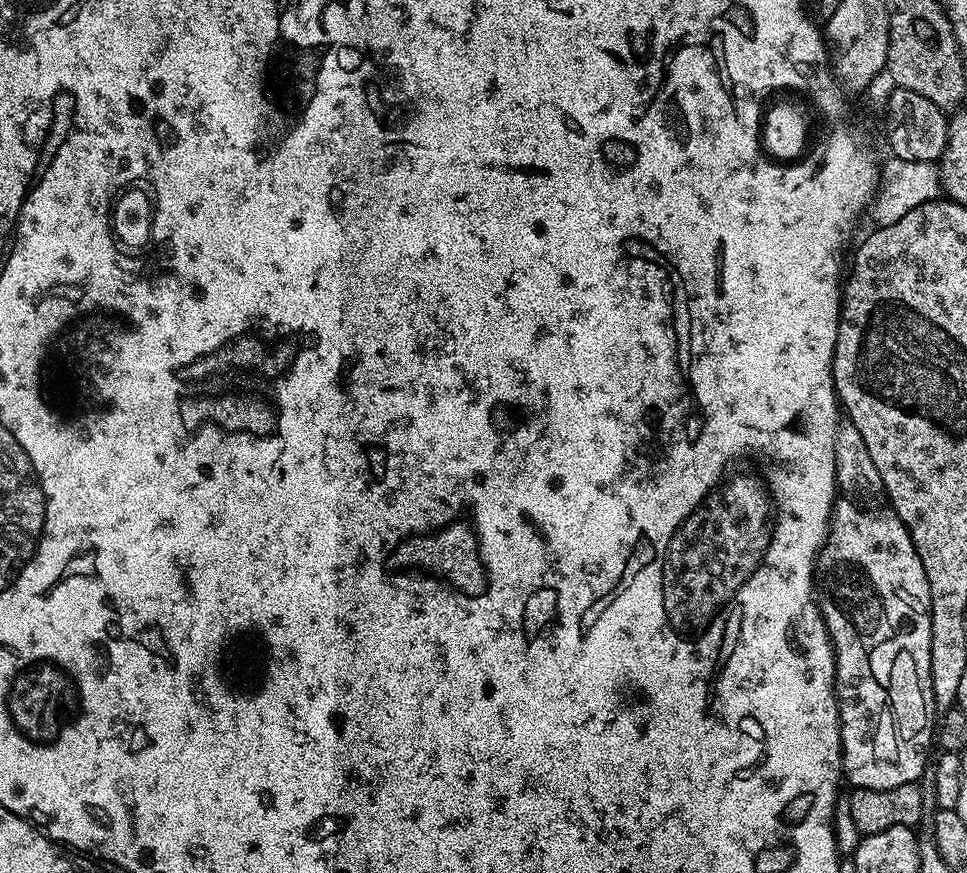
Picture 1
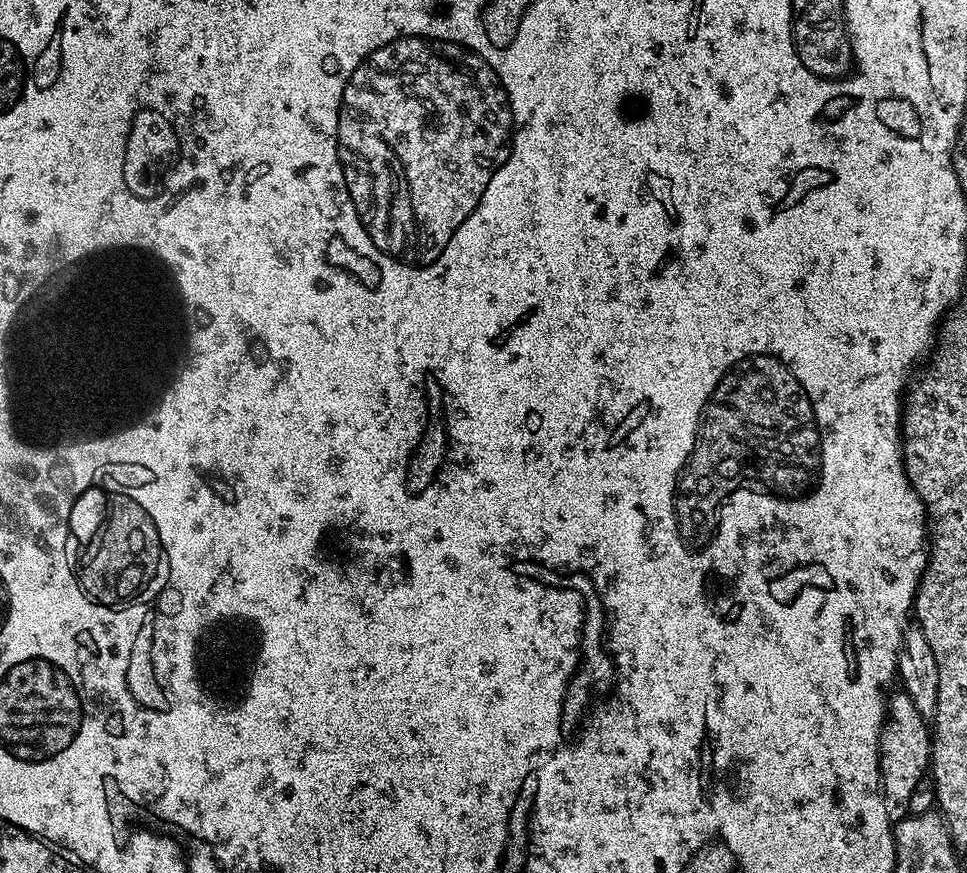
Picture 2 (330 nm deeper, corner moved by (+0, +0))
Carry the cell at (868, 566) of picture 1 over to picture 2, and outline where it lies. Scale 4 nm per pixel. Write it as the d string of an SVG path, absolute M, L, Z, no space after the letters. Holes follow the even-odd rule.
M894 692L887 701L886 719L880 731L880 786L884 789L886 814L895 822L909 815L910 794L929 771L932 738L929 721L918 712L906 692Z

